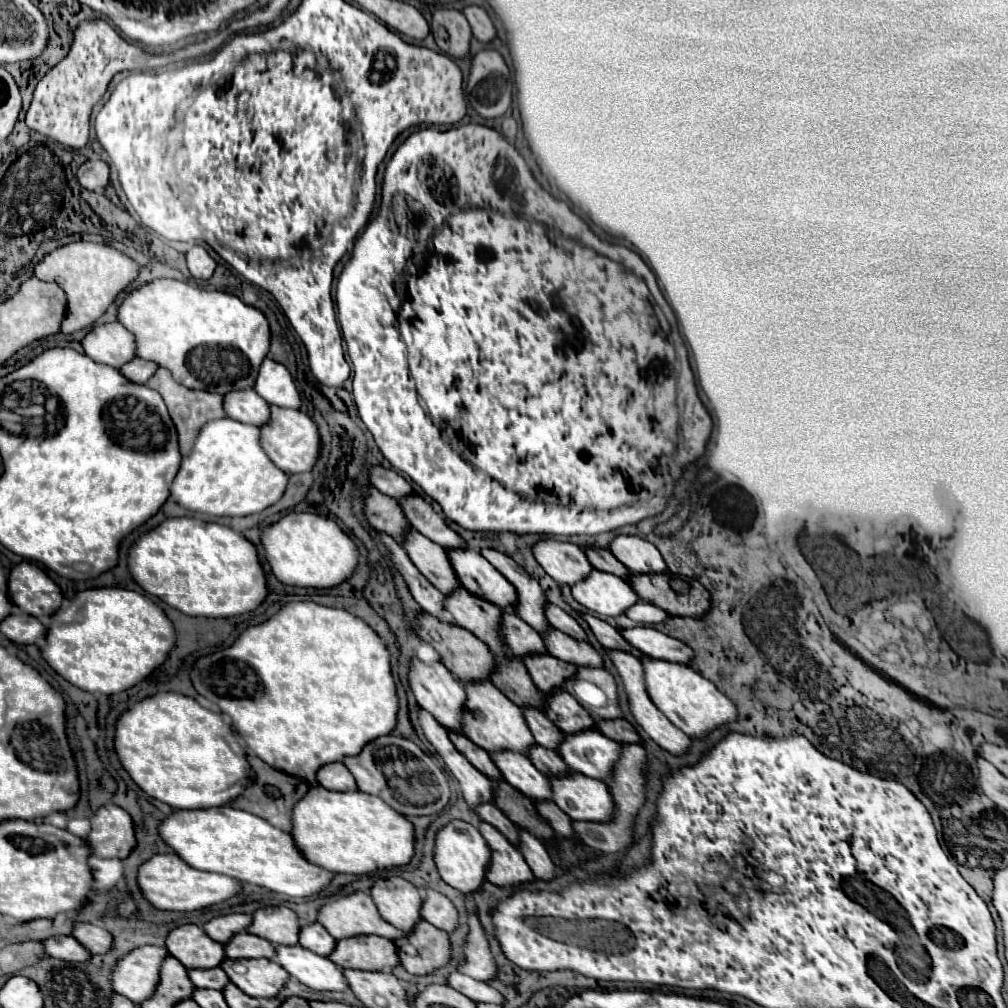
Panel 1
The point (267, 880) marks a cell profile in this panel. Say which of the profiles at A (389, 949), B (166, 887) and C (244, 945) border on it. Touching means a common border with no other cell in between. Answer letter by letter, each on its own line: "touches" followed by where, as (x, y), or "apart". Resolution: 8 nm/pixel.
A: apart
B: touches (205, 870)
C: apart

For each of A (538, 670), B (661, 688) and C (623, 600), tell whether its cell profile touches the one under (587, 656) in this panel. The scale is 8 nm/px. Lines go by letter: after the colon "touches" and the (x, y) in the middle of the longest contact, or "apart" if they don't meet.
A: touches (563, 660)
B: apart
C: apart

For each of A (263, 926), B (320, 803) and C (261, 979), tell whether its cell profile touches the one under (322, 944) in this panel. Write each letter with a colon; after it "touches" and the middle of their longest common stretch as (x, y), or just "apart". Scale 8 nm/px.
A: touches (299, 934)
B: apart
C: apart

